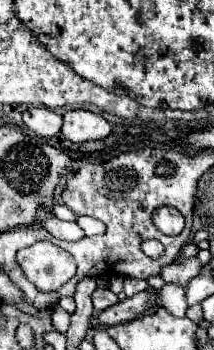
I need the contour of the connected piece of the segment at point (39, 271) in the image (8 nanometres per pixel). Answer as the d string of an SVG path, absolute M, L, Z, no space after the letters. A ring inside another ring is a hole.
M37 242L29 248L19 250L17 262L29 282L33 282L43 292L61 288L75 274L73 256L51 242Z

